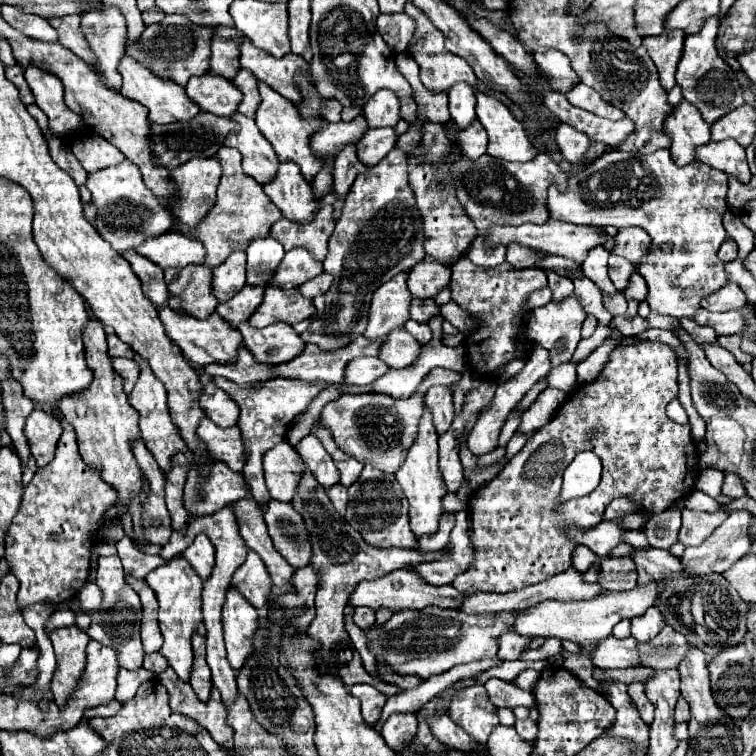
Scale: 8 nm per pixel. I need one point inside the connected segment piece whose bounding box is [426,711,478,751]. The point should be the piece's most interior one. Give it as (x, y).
(442, 727)

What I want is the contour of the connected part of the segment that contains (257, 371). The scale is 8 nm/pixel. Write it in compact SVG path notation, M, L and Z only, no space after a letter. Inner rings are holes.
M242 347L240 353L238 353L238 359L236 363L228 363L228 365L220 365L220 363L212 363L204 369L208 375L220 375L220 377L226 377L234 383L256 383L256 381L266 381L266 379L272 379L276 377L272 365L268 363L258 363L252 353Z

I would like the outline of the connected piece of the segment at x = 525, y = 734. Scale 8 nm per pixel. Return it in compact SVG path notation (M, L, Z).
M524 719L524 721L516 721L516 725L514 725L514 729L518 731L518 735L524 739L524 741L530 741L530 743L534 743L536 741L536 735L538 735L538 725L536 725L536 721L532 721L532 719Z

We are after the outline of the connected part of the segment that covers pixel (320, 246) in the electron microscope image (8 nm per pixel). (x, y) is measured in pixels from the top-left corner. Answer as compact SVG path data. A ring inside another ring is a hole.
M322 207L316 215L316 219L308 225L302 223L292 223L288 219L280 219L278 223L272 225L270 235L278 239L286 251L294 247L304 247L312 253L316 261L324 261L328 253L328 239L334 231L334 221L332 221L332 207Z

